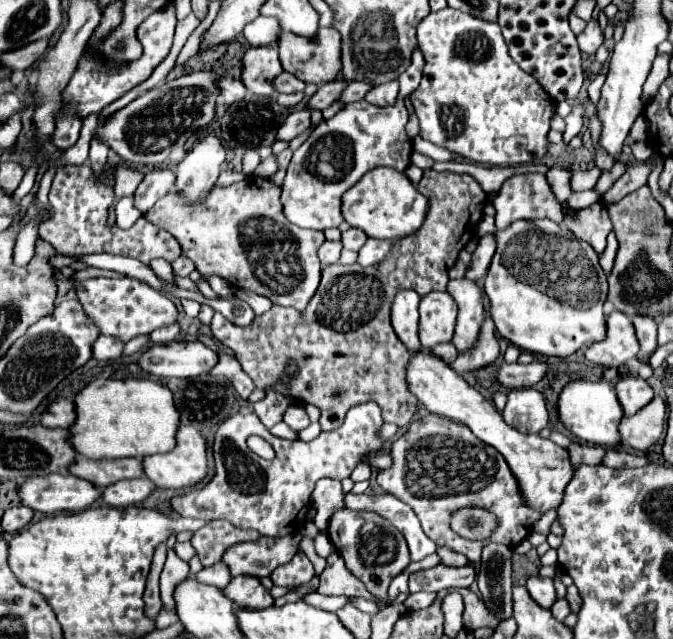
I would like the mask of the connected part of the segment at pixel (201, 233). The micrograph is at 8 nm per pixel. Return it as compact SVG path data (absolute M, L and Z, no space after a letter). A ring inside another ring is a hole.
M251 175L229 187L215 187L195 205L183 203L175 191L169 191L145 213L145 219L179 239L183 255L195 263L201 275L219 275L239 289L271 299L275 305L305 311L321 279L317 249L325 235L287 223L279 195L281 187L271 179Z

